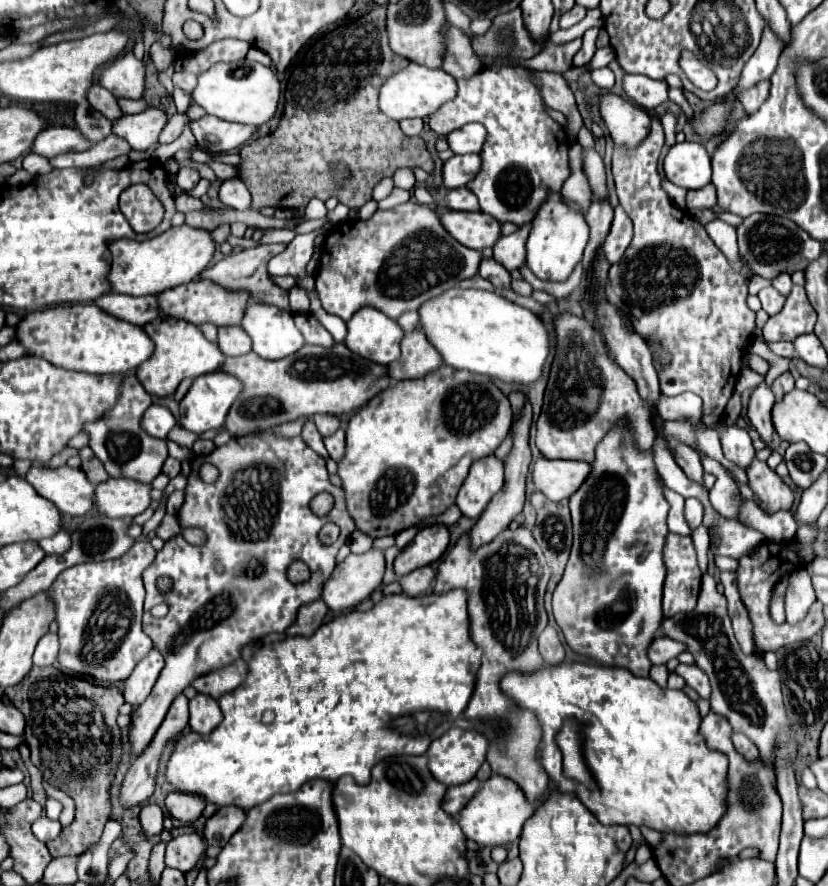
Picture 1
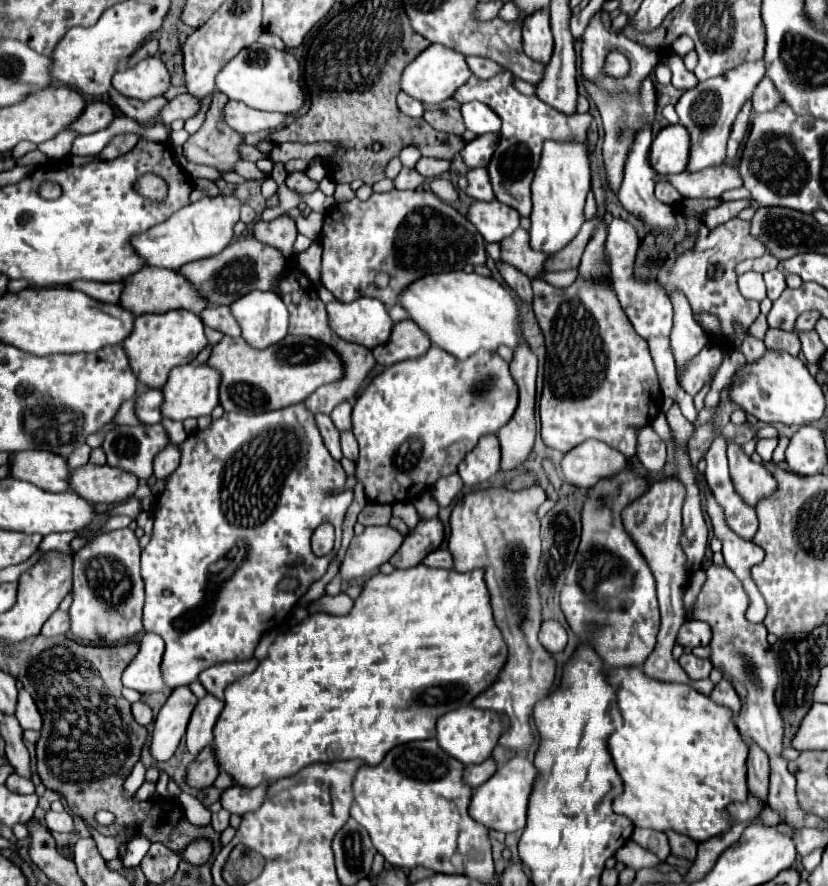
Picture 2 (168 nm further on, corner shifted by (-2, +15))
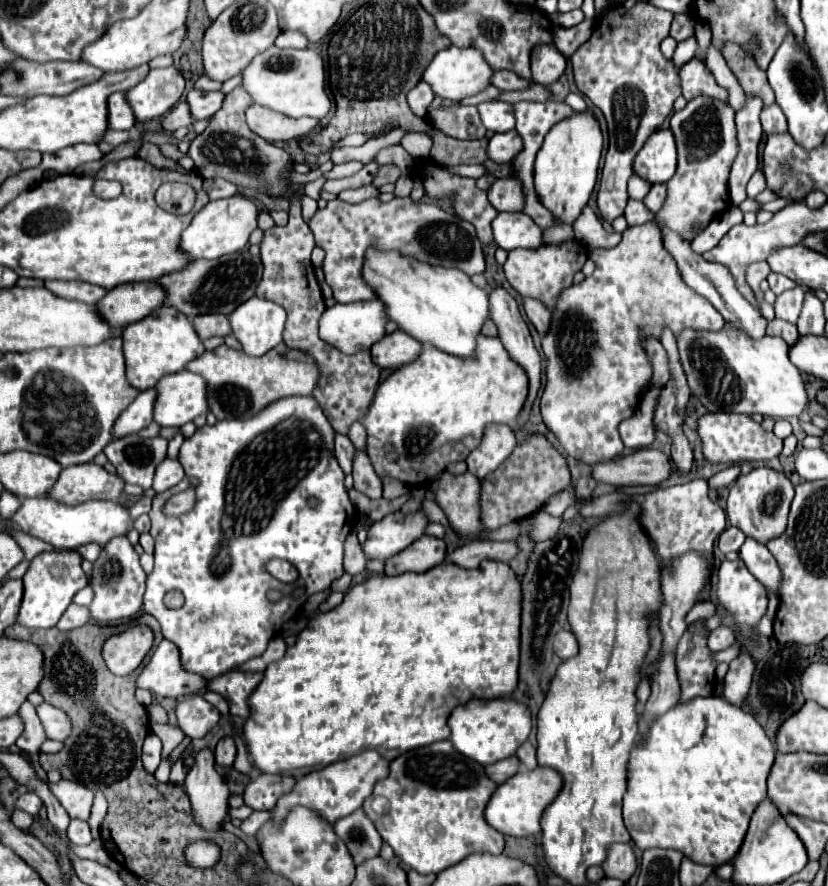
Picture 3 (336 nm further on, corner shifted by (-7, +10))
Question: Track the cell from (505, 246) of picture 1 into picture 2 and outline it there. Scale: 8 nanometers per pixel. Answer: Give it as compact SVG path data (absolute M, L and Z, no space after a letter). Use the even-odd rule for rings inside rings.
M517 227L513 235L501 241L501 259L535 279L539 273L543 273L543 263L547 255L535 253L529 247L529 233L523 227Z

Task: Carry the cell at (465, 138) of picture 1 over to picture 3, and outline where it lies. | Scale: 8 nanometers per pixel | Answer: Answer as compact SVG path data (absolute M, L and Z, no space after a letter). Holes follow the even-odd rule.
M482 102L478 104L482 122L492 132L508 132L514 130L514 106L510 102Z

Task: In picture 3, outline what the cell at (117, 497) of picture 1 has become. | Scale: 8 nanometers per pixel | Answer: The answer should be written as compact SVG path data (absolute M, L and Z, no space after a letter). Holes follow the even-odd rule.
M88 462L62 468L56 486L46 496L74 506L88 500L118 500L122 486L124 482L118 474L108 474L102 466Z

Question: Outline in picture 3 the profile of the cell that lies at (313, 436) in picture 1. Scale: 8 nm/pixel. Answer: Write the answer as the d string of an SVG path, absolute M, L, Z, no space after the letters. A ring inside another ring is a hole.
M336 434L336 460L342 466L344 474L350 474L352 472L354 456L356 456L356 448L350 442L350 438L348 436L342 436L342 434Z

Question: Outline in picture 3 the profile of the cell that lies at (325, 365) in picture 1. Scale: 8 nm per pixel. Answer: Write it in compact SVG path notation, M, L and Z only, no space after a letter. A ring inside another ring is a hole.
M226 344L214 348L212 352L204 352L200 358L188 362L188 372L194 372L206 380L206 400L208 410L218 418L238 418L248 420L256 416L264 406L286 398L286 396L310 396L316 378L318 366L300 350L292 350L284 344L278 344L274 350L268 350L264 356L248 356L246 352L238 352L228 348Z

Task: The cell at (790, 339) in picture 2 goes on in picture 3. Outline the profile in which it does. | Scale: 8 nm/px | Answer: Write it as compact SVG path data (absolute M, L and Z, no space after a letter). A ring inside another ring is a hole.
M774 318L774 320L770 320L770 322L768 322L766 334L776 334L776 336L784 338L790 346L798 340L798 330L796 330L796 324L790 324L790 322L780 320L780 318Z

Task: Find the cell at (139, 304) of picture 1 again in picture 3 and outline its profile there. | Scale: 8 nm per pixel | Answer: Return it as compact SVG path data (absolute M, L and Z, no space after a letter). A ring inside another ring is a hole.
M46 280L44 282L44 288L48 288L52 294L56 294L60 298L78 300L78 302L84 302L84 304L94 304L94 302L98 302L106 294L104 288L92 286L92 284L80 282L80 280L74 280L74 282L66 282L66 280Z

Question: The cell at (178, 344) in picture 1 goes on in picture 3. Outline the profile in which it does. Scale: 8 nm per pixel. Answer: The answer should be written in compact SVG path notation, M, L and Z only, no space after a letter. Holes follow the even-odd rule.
M162 304L140 322L128 324L122 334L128 382L136 390L154 388L162 376L180 372L190 360L204 354L204 346L194 332L196 330L192 322L184 314L180 314L174 306L168 306L168 304Z

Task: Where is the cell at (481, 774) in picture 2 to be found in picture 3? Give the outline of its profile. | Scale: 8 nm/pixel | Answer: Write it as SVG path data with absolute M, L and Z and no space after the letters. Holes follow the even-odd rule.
M510 756L508 760L500 760L496 764L490 764L486 766L486 774L496 782L496 784L502 784L506 782L510 776L514 776L516 772L520 770L520 760L516 756Z

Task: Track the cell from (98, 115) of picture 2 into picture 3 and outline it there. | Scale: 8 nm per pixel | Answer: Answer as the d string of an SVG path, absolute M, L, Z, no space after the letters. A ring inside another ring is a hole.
M114 92L108 98L108 112L110 112L108 120L112 130L130 130L136 124L132 108L124 96L126 92Z

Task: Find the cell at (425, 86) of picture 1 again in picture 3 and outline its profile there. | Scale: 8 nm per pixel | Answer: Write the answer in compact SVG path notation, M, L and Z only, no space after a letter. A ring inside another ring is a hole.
M448 46L440 50L422 76L422 80L426 80L438 96L450 102L460 102L468 96L486 90L492 84L490 78L492 78L492 66L484 60L484 54L478 48L458 48L458 46Z

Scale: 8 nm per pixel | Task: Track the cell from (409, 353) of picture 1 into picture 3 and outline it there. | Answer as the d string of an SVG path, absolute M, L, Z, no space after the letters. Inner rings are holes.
M394 330L392 334L378 340L372 346L370 354L372 354L372 362L380 368L400 368L416 360L420 350L422 344L416 338L412 338L404 330Z

